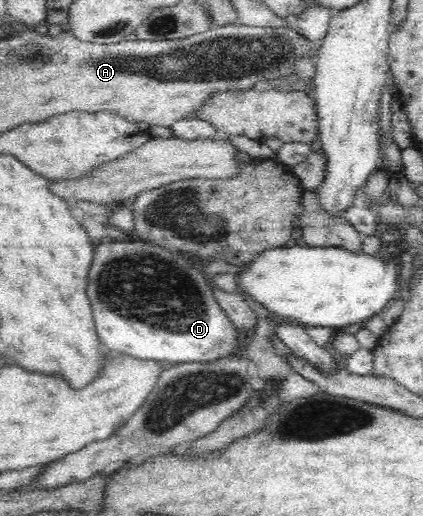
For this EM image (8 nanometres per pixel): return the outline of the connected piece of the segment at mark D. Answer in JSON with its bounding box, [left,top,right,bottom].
[88,240,240,363]

